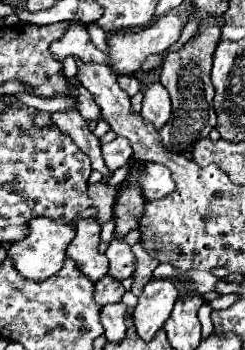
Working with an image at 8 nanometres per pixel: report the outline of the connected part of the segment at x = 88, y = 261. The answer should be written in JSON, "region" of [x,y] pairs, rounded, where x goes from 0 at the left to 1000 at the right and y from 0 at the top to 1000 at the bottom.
{"region":[[[392,620],[327,626],[310,637],[310,677],[269,717],[310,746],[318,769],[384,809],[441,780],[441,740],[400,717],[408,654],[416,649]]]}

